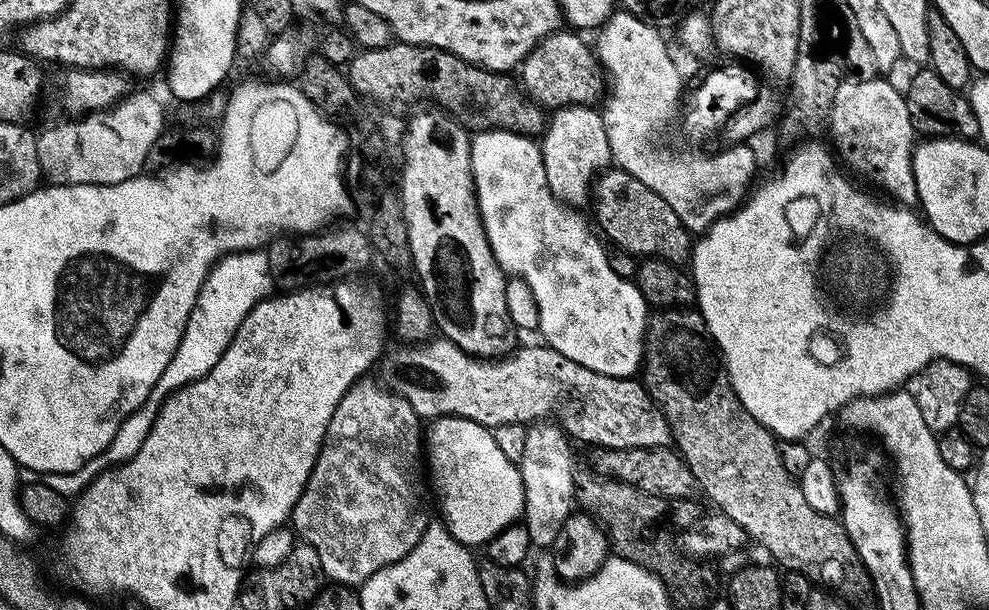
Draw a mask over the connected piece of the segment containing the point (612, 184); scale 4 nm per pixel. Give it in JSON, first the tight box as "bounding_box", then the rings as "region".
{"bounding_box":[594,166,690,265],"region":[[[615,166],[600,172],[594,184],[594,204],[595,200],[599,231],[604,231],[622,251],[635,258],[669,260],[671,264],[679,265],[689,259],[690,233],[682,226],[680,216],[674,214],[654,190],[638,182],[634,174]]]}

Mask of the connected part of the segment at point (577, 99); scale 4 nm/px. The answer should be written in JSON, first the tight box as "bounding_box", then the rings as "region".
{"bounding_box":[518,30,605,110],"region":[[[572,30],[551,32],[545,40],[538,42],[538,46],[534,46],[534,50],[530,50],[518,69],[519,83],[529,100],[545,109],[555,110],[572,104],[592,106],[597,103],[596,99],[599,101],[605,95],[604,70],[596,59],[593,45],[589,41],[587,44],[580,36],[583,35]]]}

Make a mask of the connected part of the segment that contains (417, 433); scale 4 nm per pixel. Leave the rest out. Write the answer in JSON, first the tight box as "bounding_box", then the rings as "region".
{"bounding_box":[290,378,430,586],"region":[[[361,378],[346,390],[330,418],[318,462],[314,462],[314,470],[310,470],[310,478],[294,506],[290,524],[303,543],[318,550],[322,570],[329,581],[340,586],[359,586],[378,570],[406,558],[406,554],[418,546],[430,523],[428,492],[421,416],[406,398],[388,391],[379,379]]]}

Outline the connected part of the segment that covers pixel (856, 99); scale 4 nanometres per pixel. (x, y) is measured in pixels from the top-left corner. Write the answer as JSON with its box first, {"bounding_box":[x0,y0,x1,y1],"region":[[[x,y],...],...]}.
{"bounding_box":[830,78,917,206],"region":[[[883,78],[841,80],[838,94],[834,94],[830,128],[831,124],[835,151],[849,173],[857,177],[865,176],[873,189],[881,188],[885,192],[881,193],[897,205],[912,206],[917,203],[912,165],[914,129],[904,93],[899,87],[896,89],[894,85],[887,84]]]}

